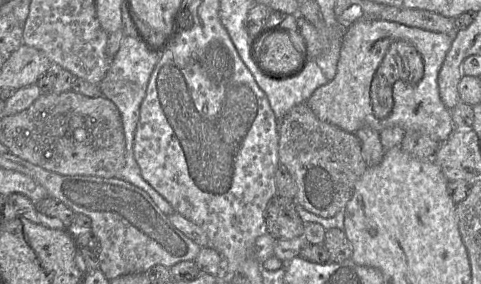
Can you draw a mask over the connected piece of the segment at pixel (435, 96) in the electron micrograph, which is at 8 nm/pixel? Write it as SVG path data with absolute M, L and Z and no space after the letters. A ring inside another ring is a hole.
M371 20L360 21L352 24L345 29L344 35L342 37L340 56L338 59L337 71L334 79L317 88L313 92L311 97L307 100L307 104L321 121L335 125L349 133L355 133L362 127L370 127L379 133L387 128L400 127L404 131L419 130L426 133L431 139L435 140L436 142L443 143L454 131L454 125L452 122L451 111L448 110L441 101L437 79L441 66L451 47L451 43L452 35L427 31L417 27L409 27L397 22Z

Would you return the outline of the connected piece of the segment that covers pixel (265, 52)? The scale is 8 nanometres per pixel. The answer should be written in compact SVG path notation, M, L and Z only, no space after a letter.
M293 31L288 35L286 33L274 32L263 36L254 48L254 53L259 65L266 71L275 75L287 75L296 71L301 62L301 42L297 34Z

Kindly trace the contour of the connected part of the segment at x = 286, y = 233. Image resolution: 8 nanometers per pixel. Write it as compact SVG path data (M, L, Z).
M276 195L265 211L266 233L276 240L287 240L303 237L304 226L297 212L295 199Z

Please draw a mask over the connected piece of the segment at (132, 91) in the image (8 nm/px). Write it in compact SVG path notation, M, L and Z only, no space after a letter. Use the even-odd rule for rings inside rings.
M125 35L106 75L99 83L99 88L101 96L108 98L117 106L122 118L126 142L126 162L120 171L120 179L144 190L164 214L171 215L175 213L174 208L142 177L140 167L134 156L134 138L140 117L141 104L146 95L150 76L160 59L160 55L161 53L149 51L137 38Z

